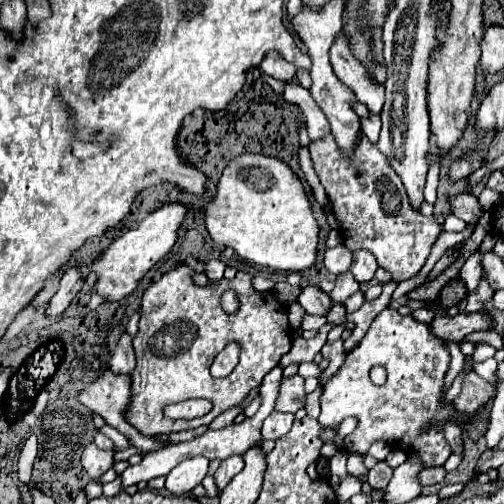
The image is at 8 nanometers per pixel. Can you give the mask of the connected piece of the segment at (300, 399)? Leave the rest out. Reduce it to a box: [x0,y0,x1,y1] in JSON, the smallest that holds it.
[275,374,305,412]

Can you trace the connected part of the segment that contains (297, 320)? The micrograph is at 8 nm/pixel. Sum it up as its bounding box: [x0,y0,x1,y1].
[288,302,306,329]

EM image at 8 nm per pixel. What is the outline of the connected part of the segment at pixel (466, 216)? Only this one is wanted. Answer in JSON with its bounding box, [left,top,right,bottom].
[449,192,483,224]

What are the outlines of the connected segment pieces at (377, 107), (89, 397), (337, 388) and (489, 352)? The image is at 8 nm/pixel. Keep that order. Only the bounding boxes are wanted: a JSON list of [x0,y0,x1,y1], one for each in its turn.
[[331,34,383,114],[77,368,165,454],[319,308,453,468],[472,342,496,362]]

